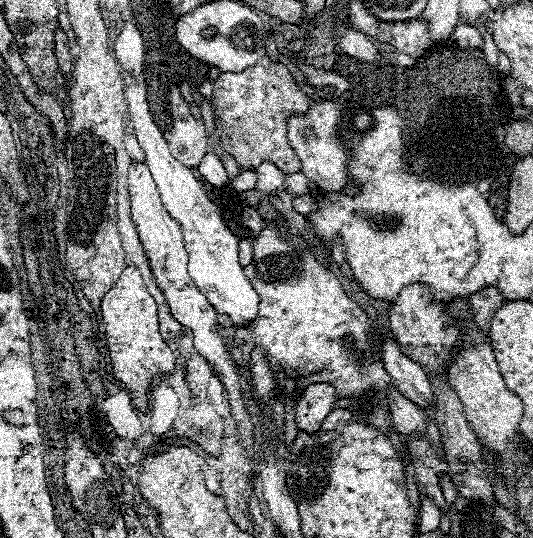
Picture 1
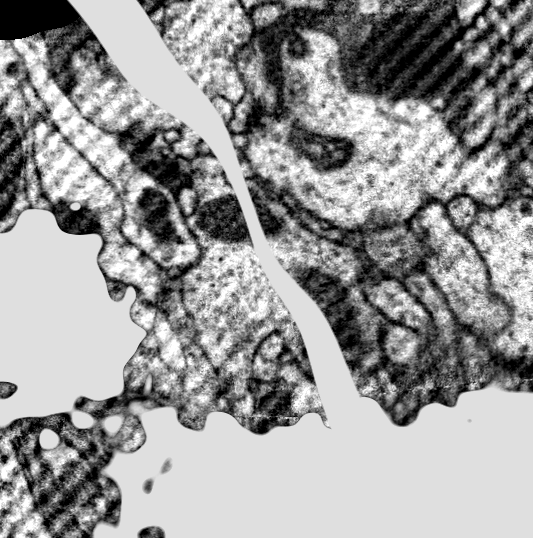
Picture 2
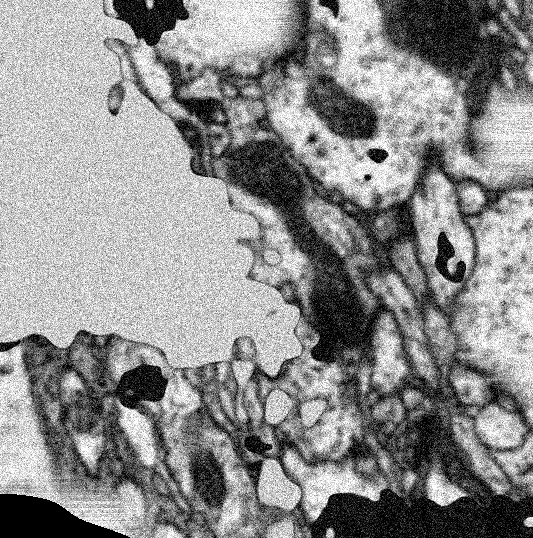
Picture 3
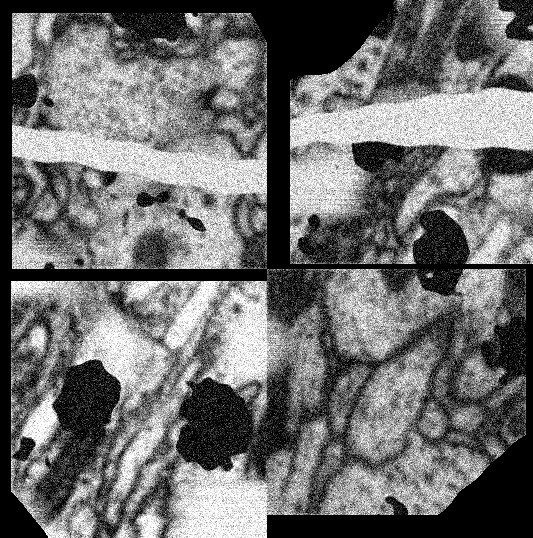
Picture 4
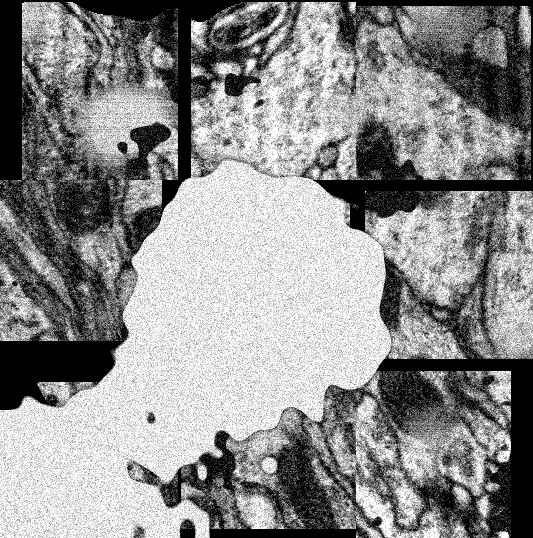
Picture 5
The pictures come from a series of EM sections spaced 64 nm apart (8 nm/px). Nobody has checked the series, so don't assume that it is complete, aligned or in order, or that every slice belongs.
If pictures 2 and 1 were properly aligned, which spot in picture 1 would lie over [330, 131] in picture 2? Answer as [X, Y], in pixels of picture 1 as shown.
[388, 202]

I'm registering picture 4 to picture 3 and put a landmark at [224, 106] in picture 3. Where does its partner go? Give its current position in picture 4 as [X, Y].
[70, 188]

